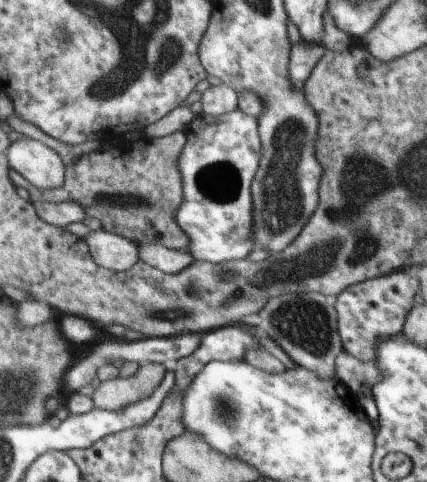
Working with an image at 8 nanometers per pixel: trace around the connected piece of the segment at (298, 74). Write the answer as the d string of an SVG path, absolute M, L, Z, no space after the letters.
M299 40L298 43L293 44L289 69L292 86L305 93L303 83L311 75L311 69L323 57L323 51L325 51L323 45L317 45L315 42L310 44L307 40Z

